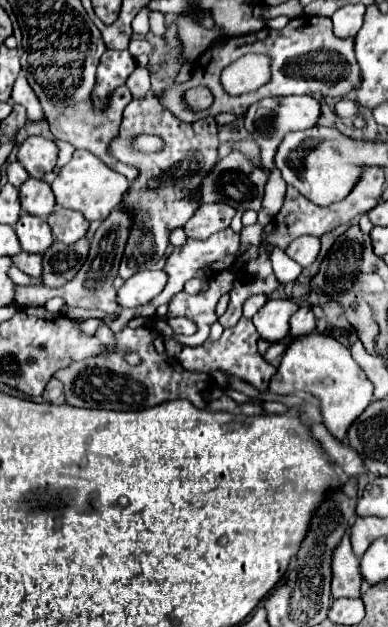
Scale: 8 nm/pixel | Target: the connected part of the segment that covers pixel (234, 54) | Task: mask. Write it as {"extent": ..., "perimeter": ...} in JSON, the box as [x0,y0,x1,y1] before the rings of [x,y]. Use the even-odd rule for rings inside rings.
{"extent":[160,16,360,122],"perimeter":[[[298,16],[292,18],[282,30],[272,30],[272,28],[262,28],[254,34],[244,34],[244,36],[230,36],[222,38],[218,44],[214,44],[210,50],[200,54],[194,62],[194,76],[190,82],[180,84],[180,86],[170,86],[166,94],[160,98],[162,104],[172,110],[180,120],[184,122],[194,122],[198,118],[206,116],[216,116],[220,112],[230,112],[242,118],[252,102],[258,102],[260,98],[266,96],[288,96],[288,94],[310,94],[314,98],[338,98],[346,96],[348,92],[356,90],[360,86],[360,68],[354,56],[354,38],[338,38],[332,32],[332,22],[330,18],[322,16]],[[256,52],[264,54],[270,58],[270,72],[272,78],[266,86],[260,86],[258,90],[250,94],[240,94],[240,96],[230,96],[220,84],[220,72],[224,66],[232,64],[238,60],[242,54]],[[194,86],[206,86],[214,94],[214,102],[210,108],[202,112],[194,112],[186,106],[184,94],[186,90]]]}

